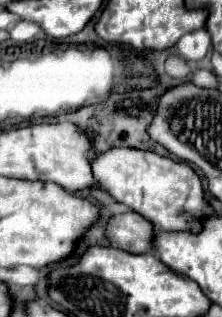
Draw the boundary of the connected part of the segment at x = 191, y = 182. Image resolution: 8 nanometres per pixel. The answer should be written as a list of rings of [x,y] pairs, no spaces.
[[[114,146],[92,158],[96,186],[106,190],[116,202],[148,218],[156,230],[200,230],[200,218],[206,216],[206,200],[198,174],[184,162],[158,156],[148,150]]]

